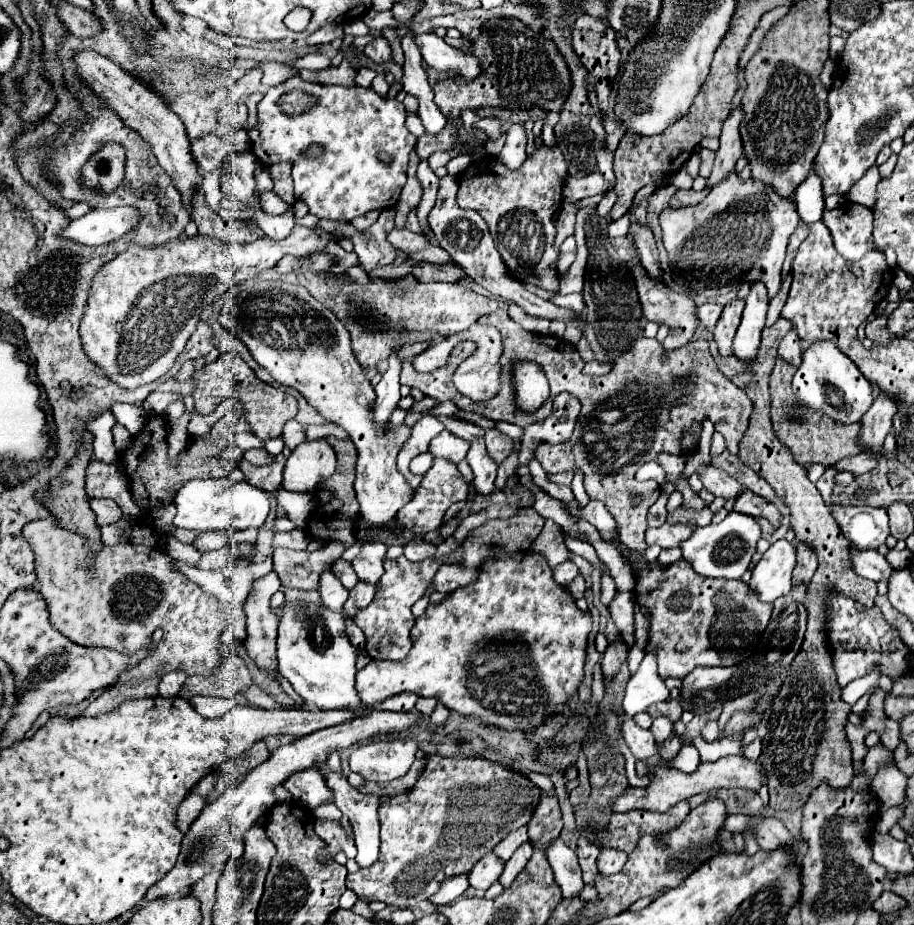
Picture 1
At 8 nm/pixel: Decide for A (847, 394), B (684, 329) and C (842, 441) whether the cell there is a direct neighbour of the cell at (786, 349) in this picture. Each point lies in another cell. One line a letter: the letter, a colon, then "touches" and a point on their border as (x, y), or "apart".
A: touches (801, 356)
B: apart
C: touches (787, 362)

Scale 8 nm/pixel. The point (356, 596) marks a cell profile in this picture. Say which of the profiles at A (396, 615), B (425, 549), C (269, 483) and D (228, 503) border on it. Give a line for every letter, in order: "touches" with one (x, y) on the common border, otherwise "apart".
A: touches (371, 600)
B: apart
C: apart
D: apart

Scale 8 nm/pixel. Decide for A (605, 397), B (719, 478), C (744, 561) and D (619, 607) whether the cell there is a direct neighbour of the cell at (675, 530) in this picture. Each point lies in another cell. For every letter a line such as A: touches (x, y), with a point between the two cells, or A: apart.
A: touches (644, 537)
B: apart
C: touches (689, 536)
D: apart

